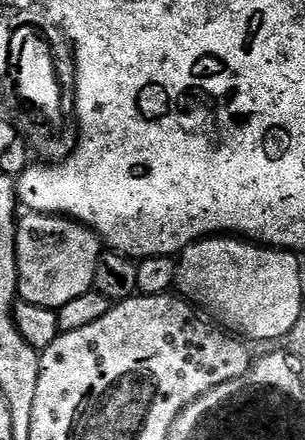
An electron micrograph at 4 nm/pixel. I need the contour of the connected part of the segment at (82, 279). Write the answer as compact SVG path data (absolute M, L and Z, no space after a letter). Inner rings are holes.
M24 213L16 221L16 258L20 261L19 298L30 305L59 312L74 297L93 290L102 254L102 240L91 227L63 215Z

